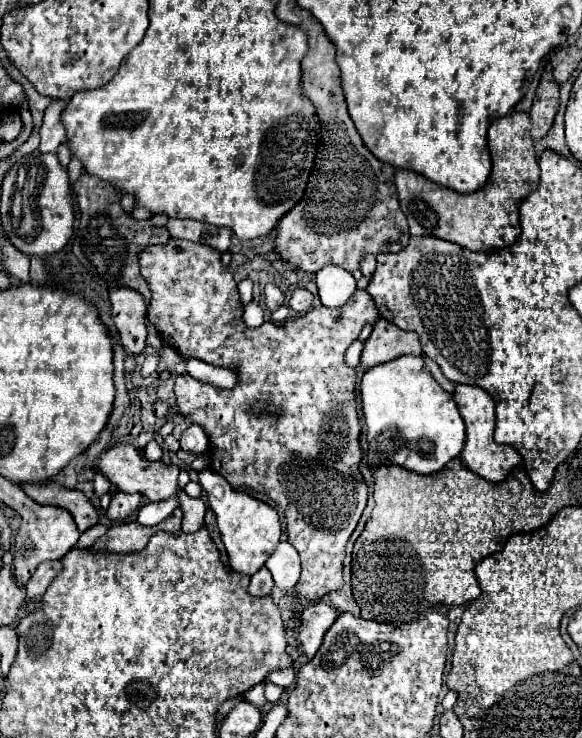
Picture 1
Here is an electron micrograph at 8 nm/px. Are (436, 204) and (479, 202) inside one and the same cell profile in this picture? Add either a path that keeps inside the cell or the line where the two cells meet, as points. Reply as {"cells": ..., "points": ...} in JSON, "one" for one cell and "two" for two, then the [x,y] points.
{"cells":"one","points":[[456,208]]}

